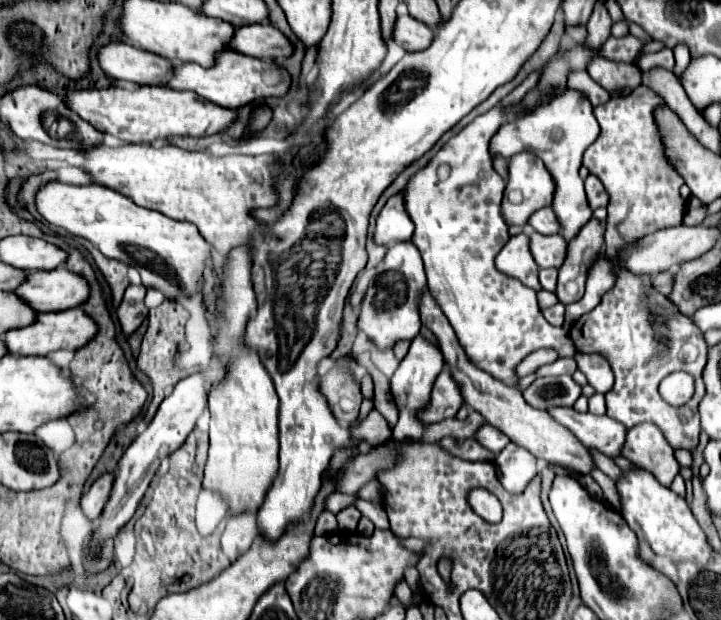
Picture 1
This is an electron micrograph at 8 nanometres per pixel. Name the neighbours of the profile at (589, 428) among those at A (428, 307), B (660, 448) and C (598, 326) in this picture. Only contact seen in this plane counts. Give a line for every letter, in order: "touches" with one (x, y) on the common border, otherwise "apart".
A: touches (566, 428)
B: touches (622, 441)
C: touches (616, 420)

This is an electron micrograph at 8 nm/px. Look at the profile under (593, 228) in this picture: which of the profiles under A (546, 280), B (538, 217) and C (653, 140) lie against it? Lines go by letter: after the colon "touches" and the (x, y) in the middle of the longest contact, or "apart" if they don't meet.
A: touches (556, 280)
B: apart
C: touches (603, 237)

